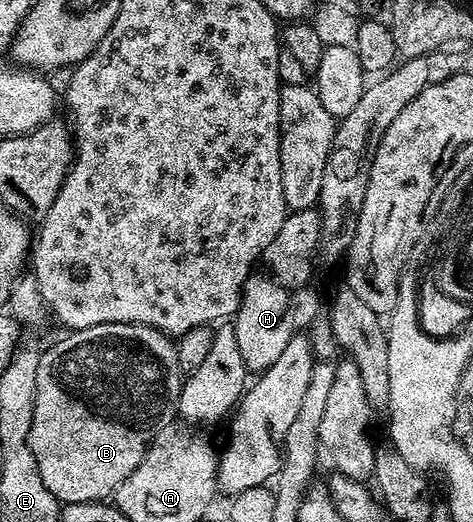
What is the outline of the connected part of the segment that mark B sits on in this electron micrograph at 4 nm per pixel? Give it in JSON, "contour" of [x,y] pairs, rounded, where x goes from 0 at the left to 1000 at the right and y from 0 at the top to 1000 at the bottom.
{"contour":[[[237,619],[235,623],[192,623],[192,630],[167,630],[131,640],[131,649],[114,665],[93,667],[82,692],[82,715],[74,715],[74,791],[66,799],[61,824],[61,864],[70,870],[82,914],[91,914],[91,929],[108,937],[123,966],[201,964],[222,960],[237,950],[256,927],[294,891],[307,874],[307,864],[323,847],[332,828],[351,816],[357,801],[368,801],[374,785],[374,762],[383,751],[387,713],[378,699],[374,667],[368,651],[349,636],[319,623],[292,619]]]}

